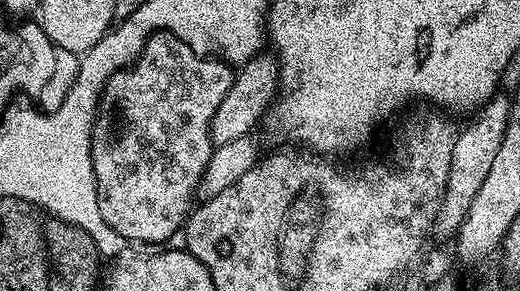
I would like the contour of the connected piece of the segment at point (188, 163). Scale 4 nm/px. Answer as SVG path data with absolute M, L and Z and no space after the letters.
M157 31L149 36L145 48L137 54L137 60L130 63L123 70L115 72L106 81L104 89L101 90L101 99L97 103L97 113L93 116L93 136L95 136L95 141L91 141L91 157L93 158L97 185L107 187L107 193L103 191L105 187L97 187L99 213L107 215L107 217L103 217L103 221L107 221L107 225L111 229L115 229L115 233L119 233L126 240L129 240L135 238L136 235L173 235L176 231L178 234L182 230L183 224L194 206L200 179L204 175L204 170L207 169L208 161L212 157L215 148L213 139L209 136L209 126L219 109L219 101L223 101L227 89L233 83L234 74L234 68L220 58L202 57L195 48L184 43L179 37L175 37L170 31Z

